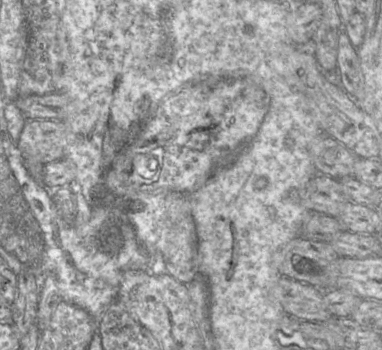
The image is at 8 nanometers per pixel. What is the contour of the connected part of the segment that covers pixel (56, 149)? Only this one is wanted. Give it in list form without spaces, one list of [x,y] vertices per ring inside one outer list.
[[[26,120],[16,146],[23,160],[32,159],[42,164],[63,158],[65,128],[59,120]]]

